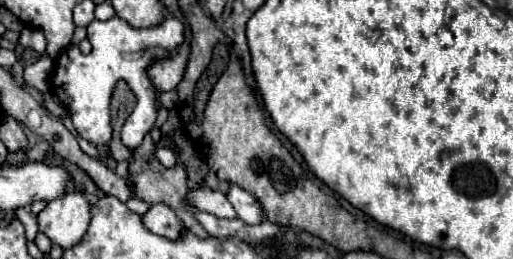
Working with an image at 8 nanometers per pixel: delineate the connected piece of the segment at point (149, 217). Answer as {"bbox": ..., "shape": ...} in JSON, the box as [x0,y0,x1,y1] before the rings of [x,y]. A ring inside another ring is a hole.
{"bbox":[143,204,183,240],"shape":[[[153,204],[143,216],[143,224],[157,236],[177,240],[183,232],[183,224],[167,204]]]}

